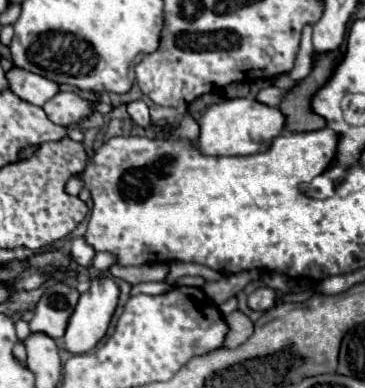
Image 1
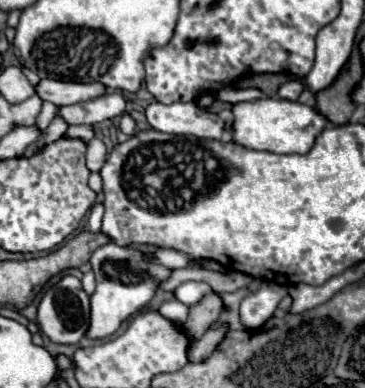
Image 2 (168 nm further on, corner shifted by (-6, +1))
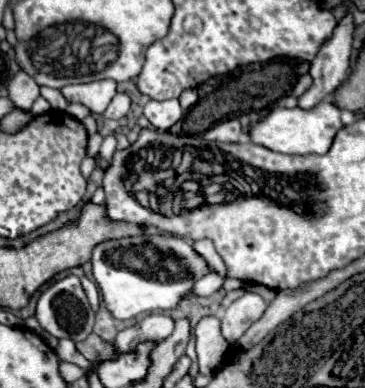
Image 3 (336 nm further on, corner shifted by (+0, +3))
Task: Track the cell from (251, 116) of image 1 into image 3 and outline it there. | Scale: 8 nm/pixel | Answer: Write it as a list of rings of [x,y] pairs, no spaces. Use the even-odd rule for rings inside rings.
[[[320,102],[310,110],[296,108],[282,108],[274,106],[268,116],[252,122],[248,128],[248,136],[254,144],[260,144],[268,150],[282,152],[282,154],[326,154],[336,130],[340,130],[340,110],[330,102]]]

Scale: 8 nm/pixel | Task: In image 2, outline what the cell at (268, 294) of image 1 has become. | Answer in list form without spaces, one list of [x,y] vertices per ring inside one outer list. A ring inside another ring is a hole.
[[[264,282],[258,292],[248,294],[240,304],[240,322],[246,328],[260,328],[268,318],[272,318],[278,302],[286,296],[286,288],[274,282]]]

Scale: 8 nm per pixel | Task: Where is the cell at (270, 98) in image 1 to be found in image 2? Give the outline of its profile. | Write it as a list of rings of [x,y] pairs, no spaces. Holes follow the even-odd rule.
[[[290,80],[280,86],[278,94],[280,94],[280,98],[286,98],[286,100],[298,100],[302,90],[304,90],[304,84],[300,80]]]

